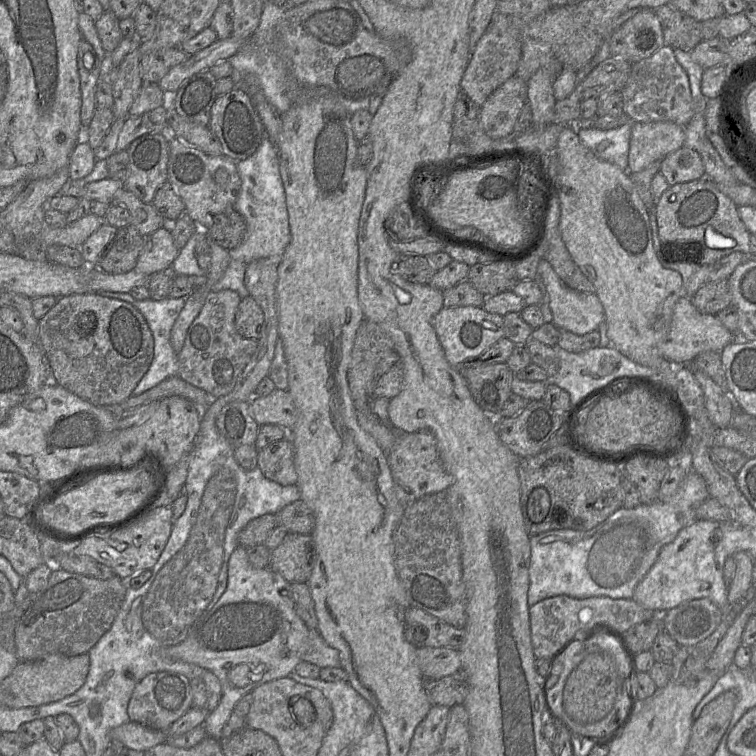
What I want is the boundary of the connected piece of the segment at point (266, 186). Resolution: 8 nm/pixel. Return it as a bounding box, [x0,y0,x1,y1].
[229,132,291,264]

